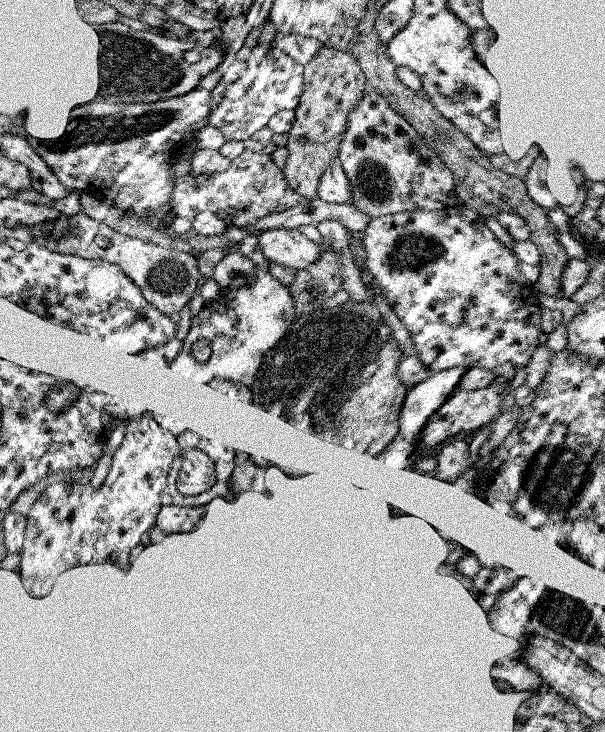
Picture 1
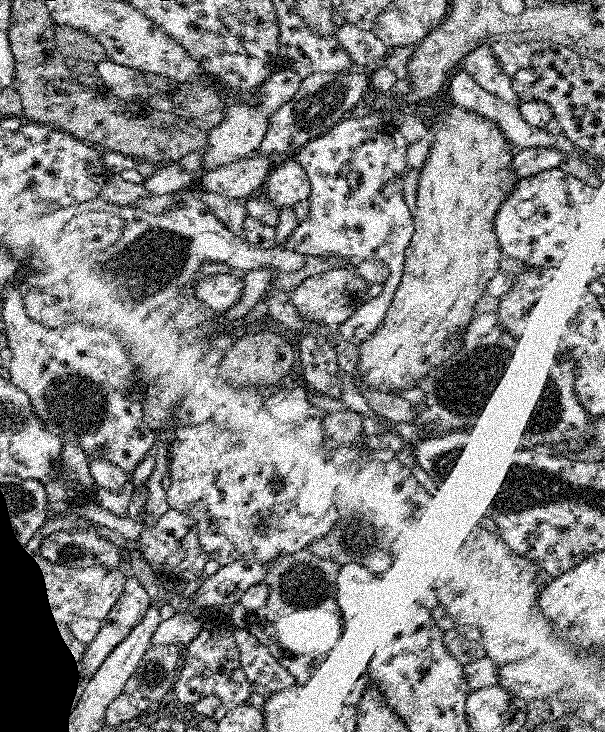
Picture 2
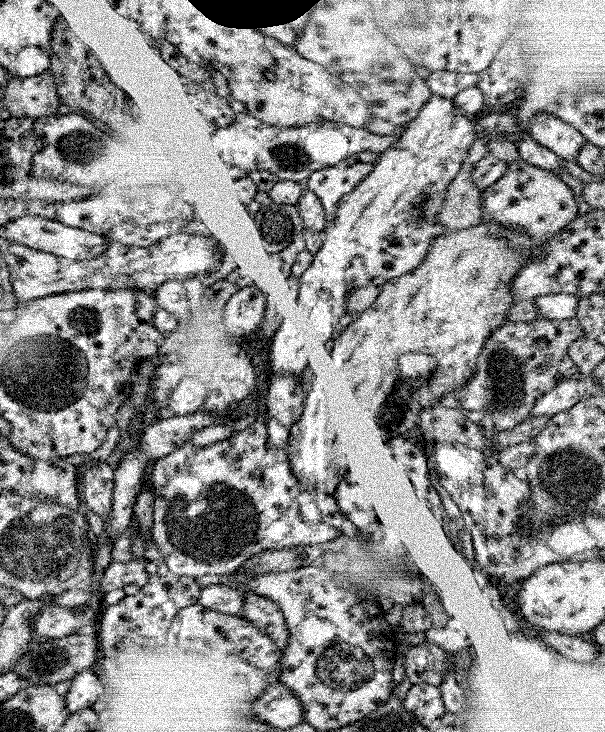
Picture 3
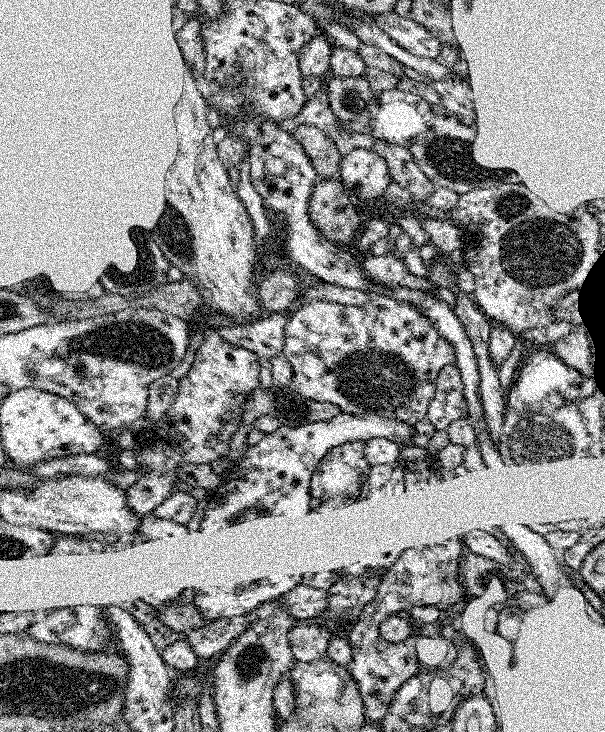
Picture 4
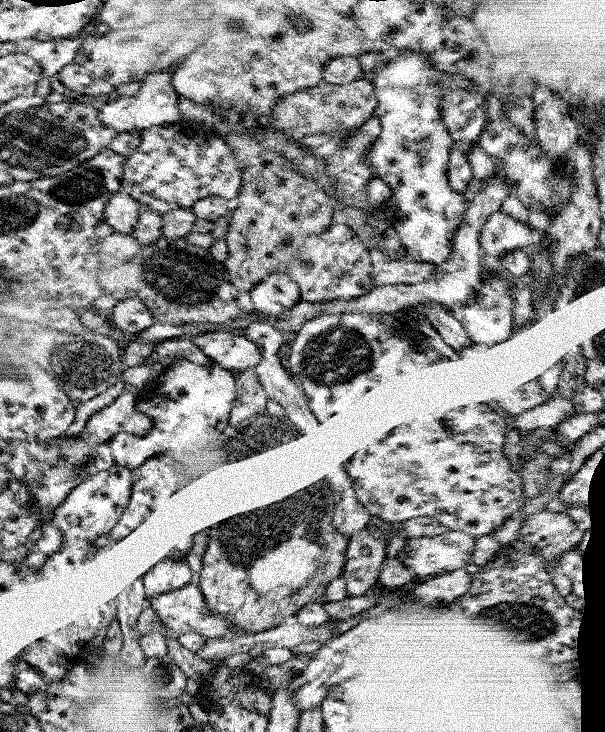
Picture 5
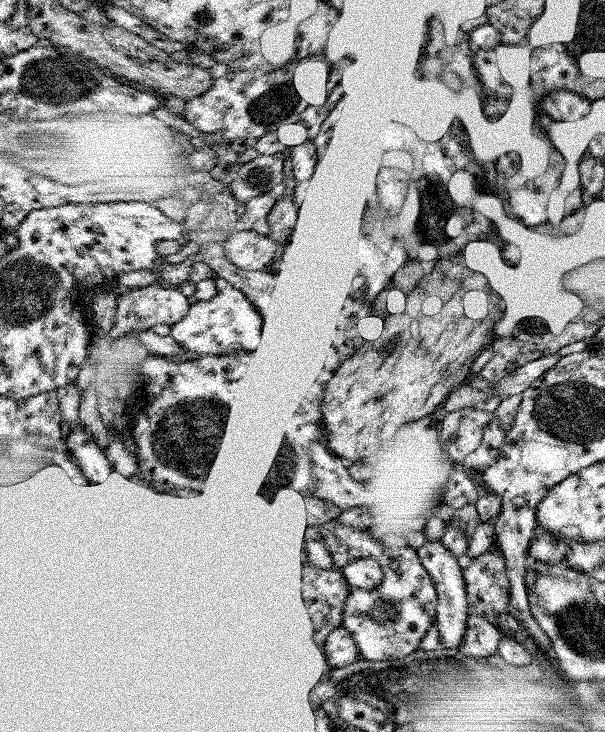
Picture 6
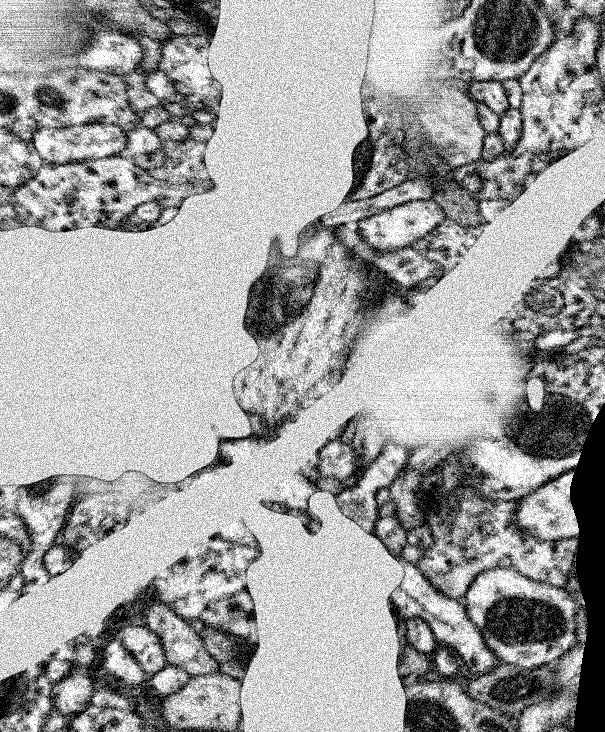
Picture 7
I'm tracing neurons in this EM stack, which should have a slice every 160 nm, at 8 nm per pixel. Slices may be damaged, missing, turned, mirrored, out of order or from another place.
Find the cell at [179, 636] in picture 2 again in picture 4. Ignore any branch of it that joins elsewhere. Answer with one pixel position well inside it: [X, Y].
[482, 544]

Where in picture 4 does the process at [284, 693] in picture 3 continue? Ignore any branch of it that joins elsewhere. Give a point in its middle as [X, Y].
[307, 603]

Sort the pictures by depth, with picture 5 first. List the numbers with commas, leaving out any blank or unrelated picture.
5, 1, 7, 6, 3, 4, 2

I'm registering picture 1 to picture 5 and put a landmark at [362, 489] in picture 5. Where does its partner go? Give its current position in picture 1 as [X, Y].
[419, 350]

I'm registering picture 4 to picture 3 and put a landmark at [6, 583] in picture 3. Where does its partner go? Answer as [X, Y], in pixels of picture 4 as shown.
[573, 530]

